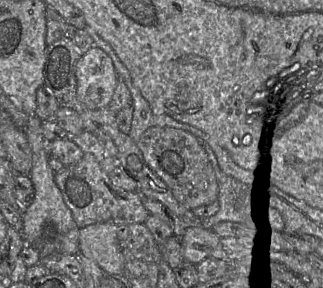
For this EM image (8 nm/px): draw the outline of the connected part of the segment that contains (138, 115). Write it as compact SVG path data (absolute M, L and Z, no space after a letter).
M131 79L132 85L126 85L132 95L133 100L133 119L131 124L131 129L129 132L129 136L131 139L137 144L141 135L150 127L160 126L160 127L174 127L179 128L185 131L190 132L194 136L198 138L202 138L207 143L210 142L210 137L189 124L180 122L168 116L166 114L156 114L152 111L148 101L142 96L140 90L133 84L133 80Z

